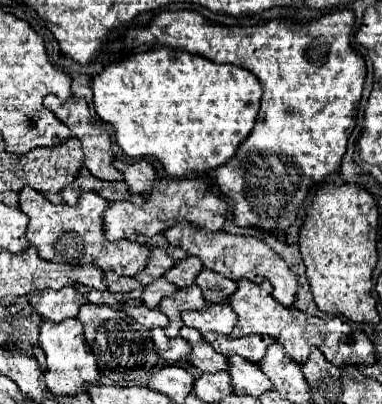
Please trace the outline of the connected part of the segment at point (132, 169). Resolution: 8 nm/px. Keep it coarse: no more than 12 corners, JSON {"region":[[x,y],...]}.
{"region":[[148,161],[116,163],[130,193],[148,195],[156,169]]}

